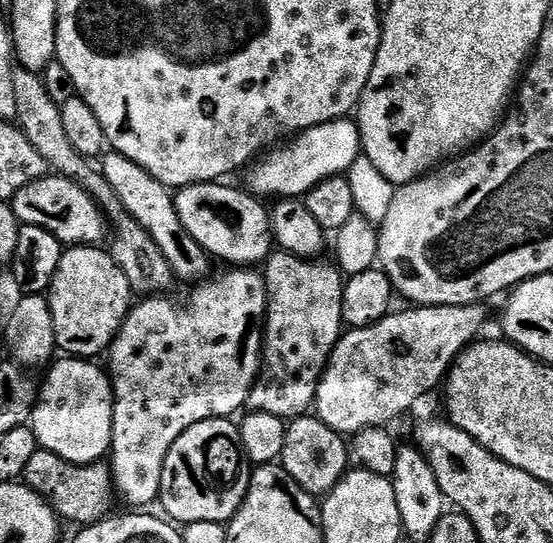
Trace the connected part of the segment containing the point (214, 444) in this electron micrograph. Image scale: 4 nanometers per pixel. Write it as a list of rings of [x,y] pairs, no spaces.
[[[231,417],[207,418],[186,428],[184,438],[189,442],[189,446],[185,448],[184,454],[180,448],[174,448],[168,454],[160,485],[159,501],[164,502],[163,513],[169,519],[180,524],[227,524],[240,511],[252,483],[254,463],[248,457],[241,427],[232,421]]]

